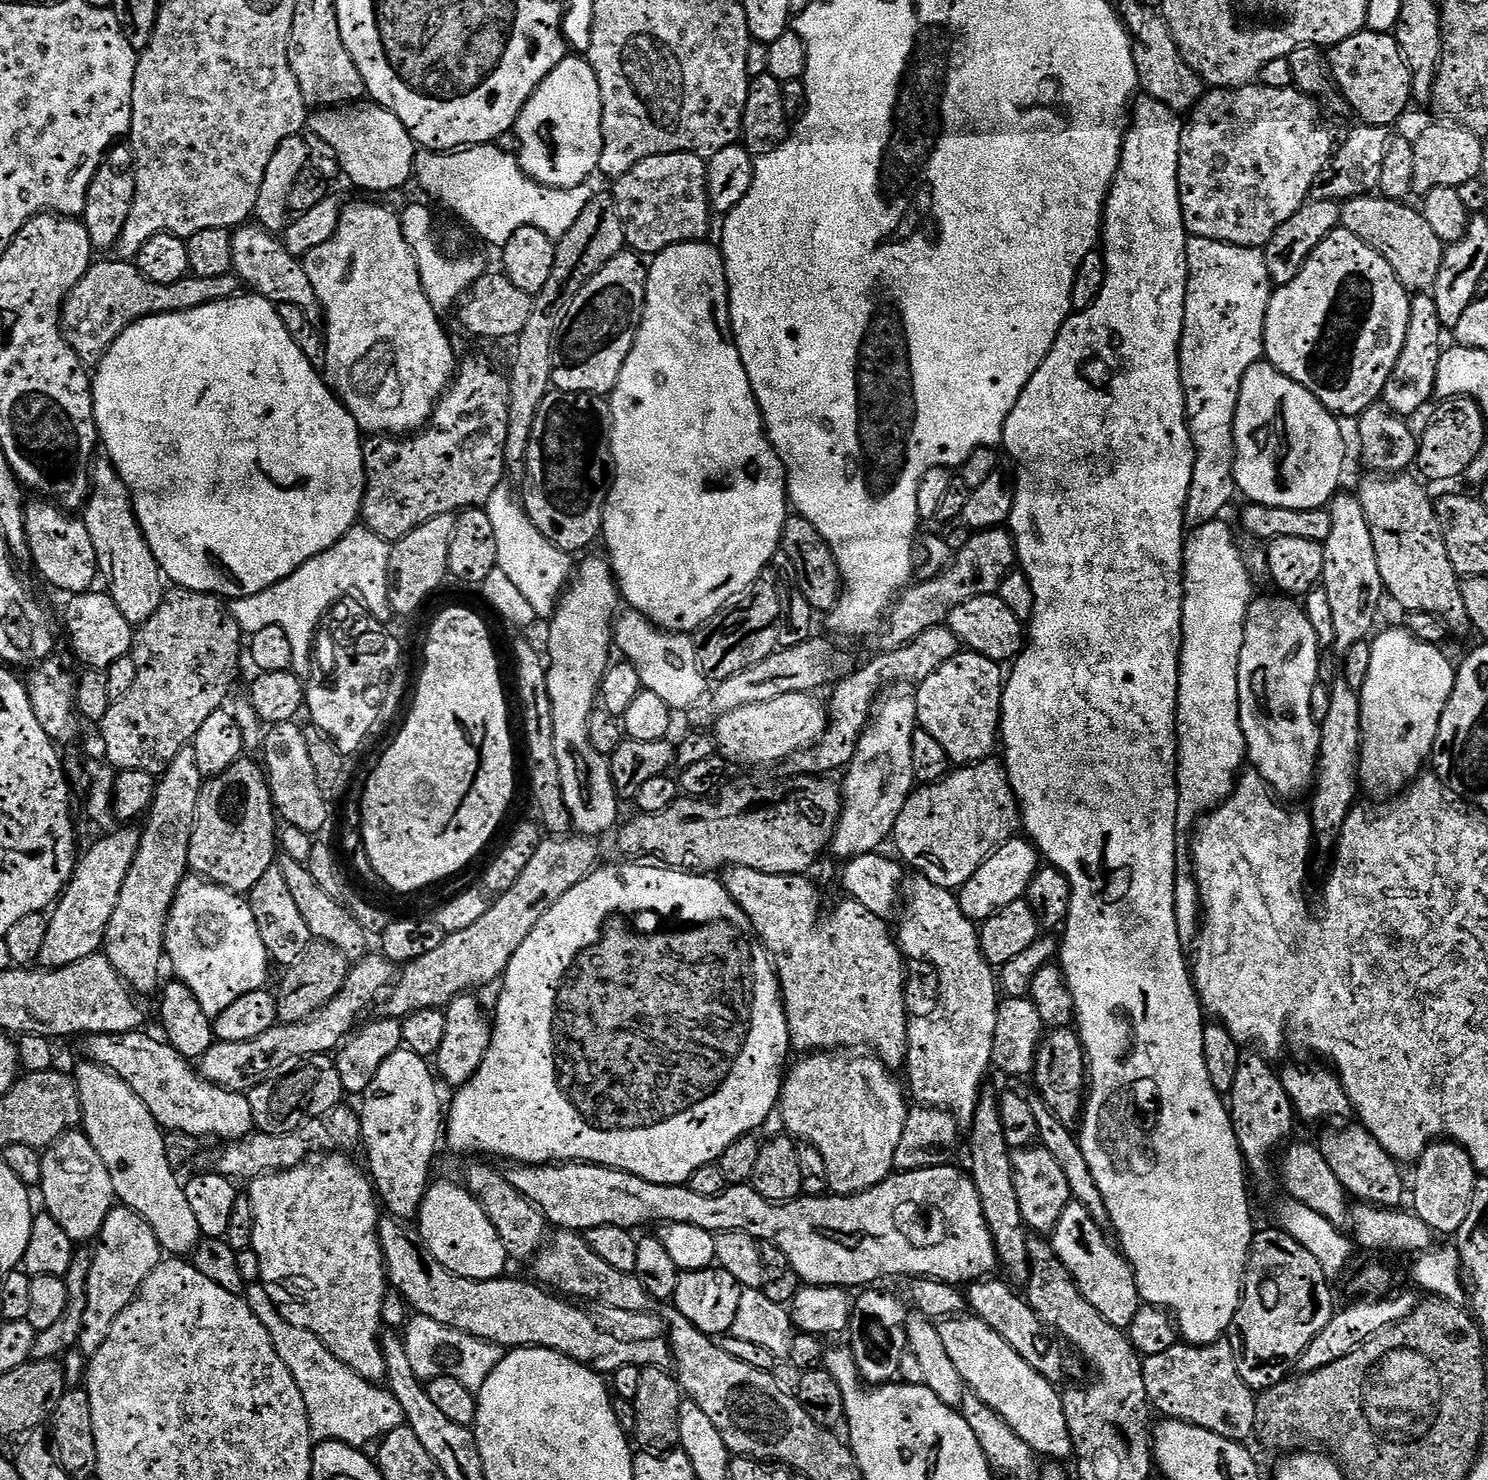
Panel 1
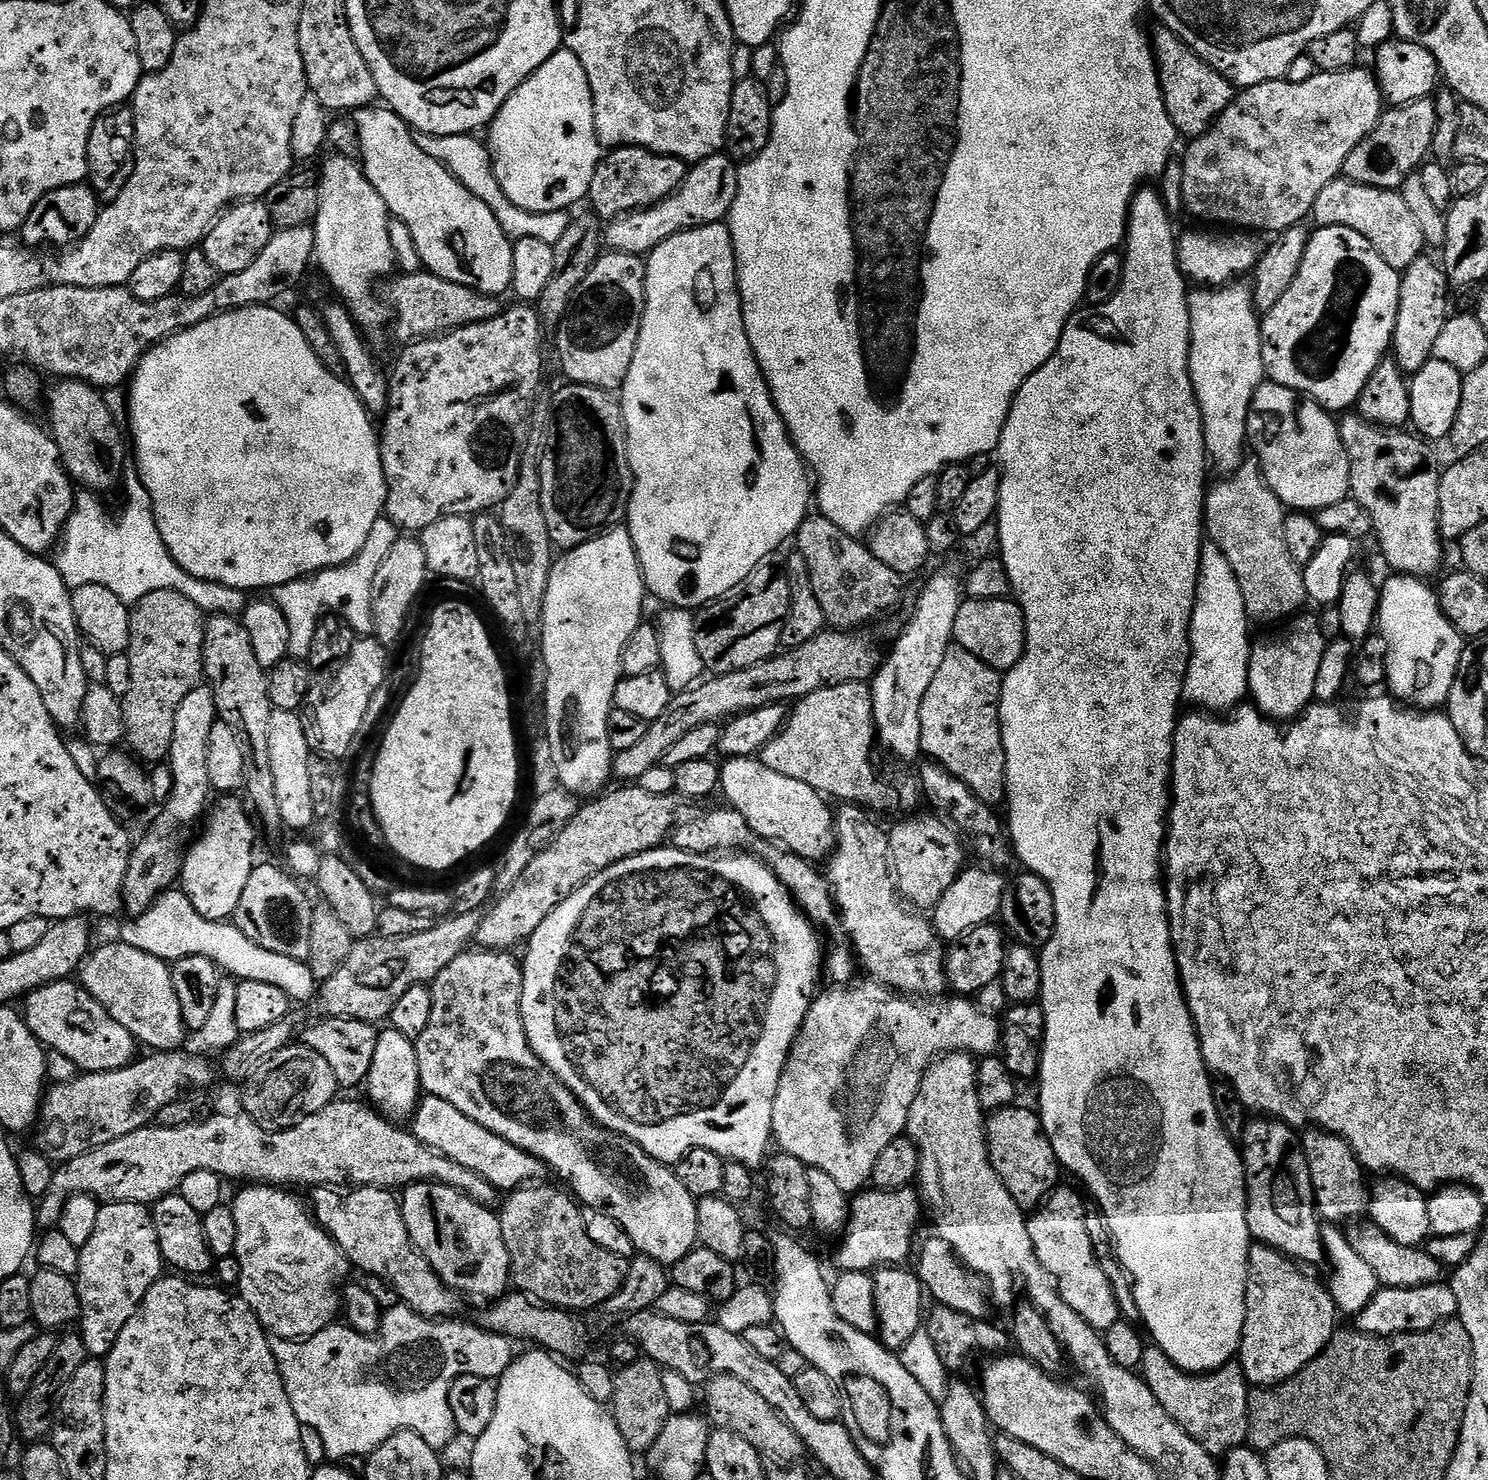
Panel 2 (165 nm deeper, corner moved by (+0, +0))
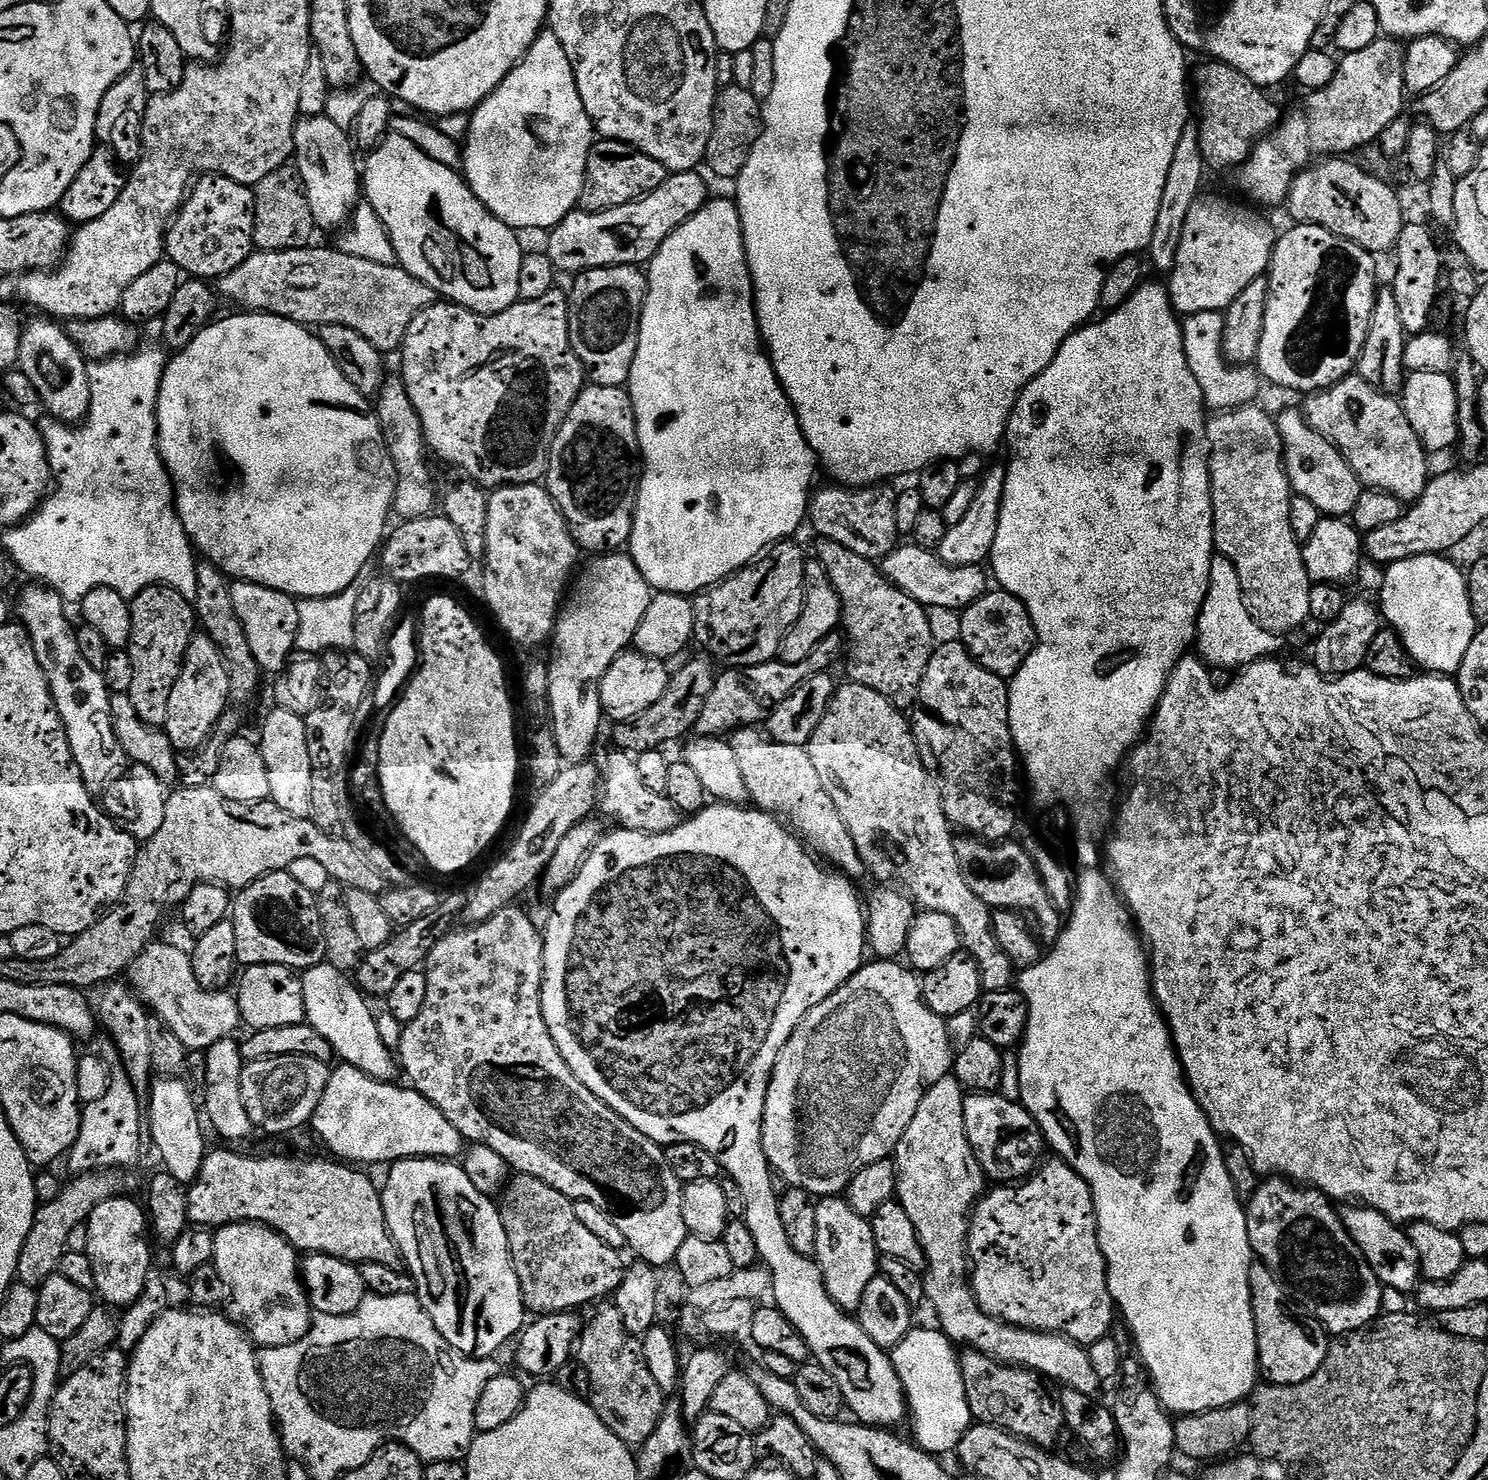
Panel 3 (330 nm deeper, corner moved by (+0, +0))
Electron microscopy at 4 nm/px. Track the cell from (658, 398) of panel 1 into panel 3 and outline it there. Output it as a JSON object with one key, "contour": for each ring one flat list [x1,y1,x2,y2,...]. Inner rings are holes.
{"contour":[[709,199,694,218,690,218,652,257,646,268,648,277,648,296,644,300,644,309,640,319,638,350,634,354,634,366,630,370,627,390,634,402,636,429,640,439,642,453,642,475,640,493,634,514,634,526,630,541,630,555,646,582,656,592,679,592,681,594,699,594,705,588,713,588,721,580,745,568,753,560,759,560,773,544,795,537,800,523,805,523,810,512,810,501,814,495,812,483,816,480,818,461,812,447,802,434,795,410,784,393,784,387,778,382,772,359,760,338,760,327,756,321,756,293,752,290,752,275,748,269,746,246,742,234,740,211,736,209,735,199]]}

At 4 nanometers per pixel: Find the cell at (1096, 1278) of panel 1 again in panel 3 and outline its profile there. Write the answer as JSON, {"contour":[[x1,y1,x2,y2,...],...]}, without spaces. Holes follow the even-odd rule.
{"contour":[[1048,1158,1023,1182,993,1188,974,1205,968,1226,970,1283,981,1310,1019,1328,1058,1332,1085,1346,1109,1335,1114,1328,1114,1305,1088,1183,1064,1160]]}

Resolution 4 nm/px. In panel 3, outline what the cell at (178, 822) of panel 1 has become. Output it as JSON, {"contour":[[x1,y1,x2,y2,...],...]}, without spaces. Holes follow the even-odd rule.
{"contour":[[203,634,193,636,178,674,178,682,174,682,174,690,170,690,170,710,162,725,177,753,192,754,203,748,217,731,225,712,229,711,231,700,232,683,224,653,214,646,210,637]]}

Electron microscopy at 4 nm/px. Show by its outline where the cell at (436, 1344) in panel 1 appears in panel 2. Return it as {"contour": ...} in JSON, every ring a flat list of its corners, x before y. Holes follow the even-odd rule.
{"contour":[[401,1306,385,1311,382,1334,379,1336,363,1336,343,1323,333,1322,331,1326,324,1328,318,1334,309,1336,307,1340,294,1341,279,1338,272,1340,272,1353,278,1362,278,1370,282,1374,282,1382,286,1386,286,1394,290,1394,290,1406,294,1406,294,1414,298,1414,300,1425,307,1429,309,1433,317,1432,320,1435,320,1444,324,1447,325,1454,332,1459,329,1461,348,1462,344,1460,350,1459,351,1456,366,1458,371,1452,378,1450,378,1446,382,1446,382,1442,386,1442,386,1438,390,1438,399,1432,413,1432,414,1434,418,1434,422,1438,426,1438,426,1442,430,1447,437,1450,444,1450,444,1447,452,1439,457,1439,458,1433,456,1423,454,1422,454,1414,450,1414,450,1386,454,1386,454,1382,459,1376,477,1376,478,1378,486,1378,487,1380,496,1380,504,1375,504,1371,512,1365,514,1359,514,1351,512,1352,514,1344,508,1337,488,1332,476,1322,472,1322,472,1324,459,1324,458,1321,459,1319,456,1318,428,1320,425,1316,417,1314,414,1309]]}

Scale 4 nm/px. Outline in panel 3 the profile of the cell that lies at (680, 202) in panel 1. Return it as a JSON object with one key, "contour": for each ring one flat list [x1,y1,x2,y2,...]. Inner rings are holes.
{"contour":[[597,139,588,155,579,207,585,212,601,212,626,206,643,196,654,194,654,190,658,190,669,175,668,168,662,166,662,162,654,162,654,158,650,158,650,154,642,154,642,150,617,140]]}

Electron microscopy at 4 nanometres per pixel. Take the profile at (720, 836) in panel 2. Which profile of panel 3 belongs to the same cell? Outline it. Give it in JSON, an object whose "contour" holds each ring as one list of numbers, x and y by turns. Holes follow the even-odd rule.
{"contour":[[612,750,602,763,602,791,598,796,598,808,612,820,617,820,621,829,646,834,666,834,682,822,682,813,667,794,654,794,638,775,636,756,631,752]]}

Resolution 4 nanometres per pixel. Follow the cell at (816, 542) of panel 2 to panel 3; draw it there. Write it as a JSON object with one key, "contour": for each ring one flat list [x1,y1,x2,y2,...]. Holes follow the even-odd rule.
{"contour":[[821,539,819,543,815,559,826,566,826,574,830,574,844,607,842,631,846,637,847,679,878,690,895,708,911,709,920,695,922,678,934,651,929,609,894,586,862,554,854,554,854,550,846,550,846,546,833,540]]}

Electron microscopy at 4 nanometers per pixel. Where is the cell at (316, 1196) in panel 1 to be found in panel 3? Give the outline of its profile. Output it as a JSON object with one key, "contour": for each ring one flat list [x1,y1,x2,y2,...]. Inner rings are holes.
{"contour":[[227,1224,215,1233,212,1263,228,1287,226,1312,231,1320,260,1348,290,1346,301,1340,310,1330,314,1313,304,1289,297,1249,283,1234,264,1224]]}

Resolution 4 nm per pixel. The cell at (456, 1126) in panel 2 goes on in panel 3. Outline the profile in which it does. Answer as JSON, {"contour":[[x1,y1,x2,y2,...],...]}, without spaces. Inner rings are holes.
{"contour":[[341,1063,339,1067,340,1068,333,1067,331,1069,326,1090,322,1094,322,1098,318,1102,318,1106,314,1110,314,1114,310,1121,310,1128,316,1131,317,1138,333,1152,329,1152,333,1157,339,1158,344,1162,351,1162,356,1166,368,1166,364,1164,384,1164,383,1166,391,1166,398,1160,418,1160,421,1158,455,1161,457,1157,465,1151,466,1141,464,1135,454,1126,454,1122,450,1122,450,1118,446,1118,446,1114,442,1114,442,1110,438,1110,438,1106,434,1106,434,1102,427,1100,427,1098,416,1091,415,1088,411,1086,399,1088,396,1082,376,1080,374,1077,366,1075,365,1072,356,1068,354,1065]]}

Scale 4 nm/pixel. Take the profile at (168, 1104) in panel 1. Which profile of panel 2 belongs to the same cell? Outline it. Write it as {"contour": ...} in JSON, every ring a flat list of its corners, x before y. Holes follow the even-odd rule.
{"contour":[[71,979,47,984,23,997,22,1015,28,1029,40,1039,45,1049,70,1058,81,1073,113,1072,126,1068,137,1059,138,1041,126,1026,118,1026,107,1010,83,988]]}

